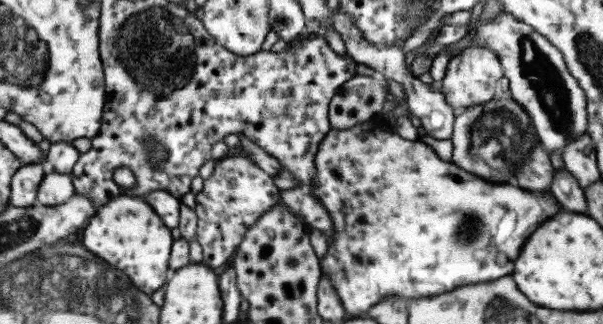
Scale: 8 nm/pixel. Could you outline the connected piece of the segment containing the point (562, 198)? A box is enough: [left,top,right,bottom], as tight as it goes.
[550,169,587,215]

